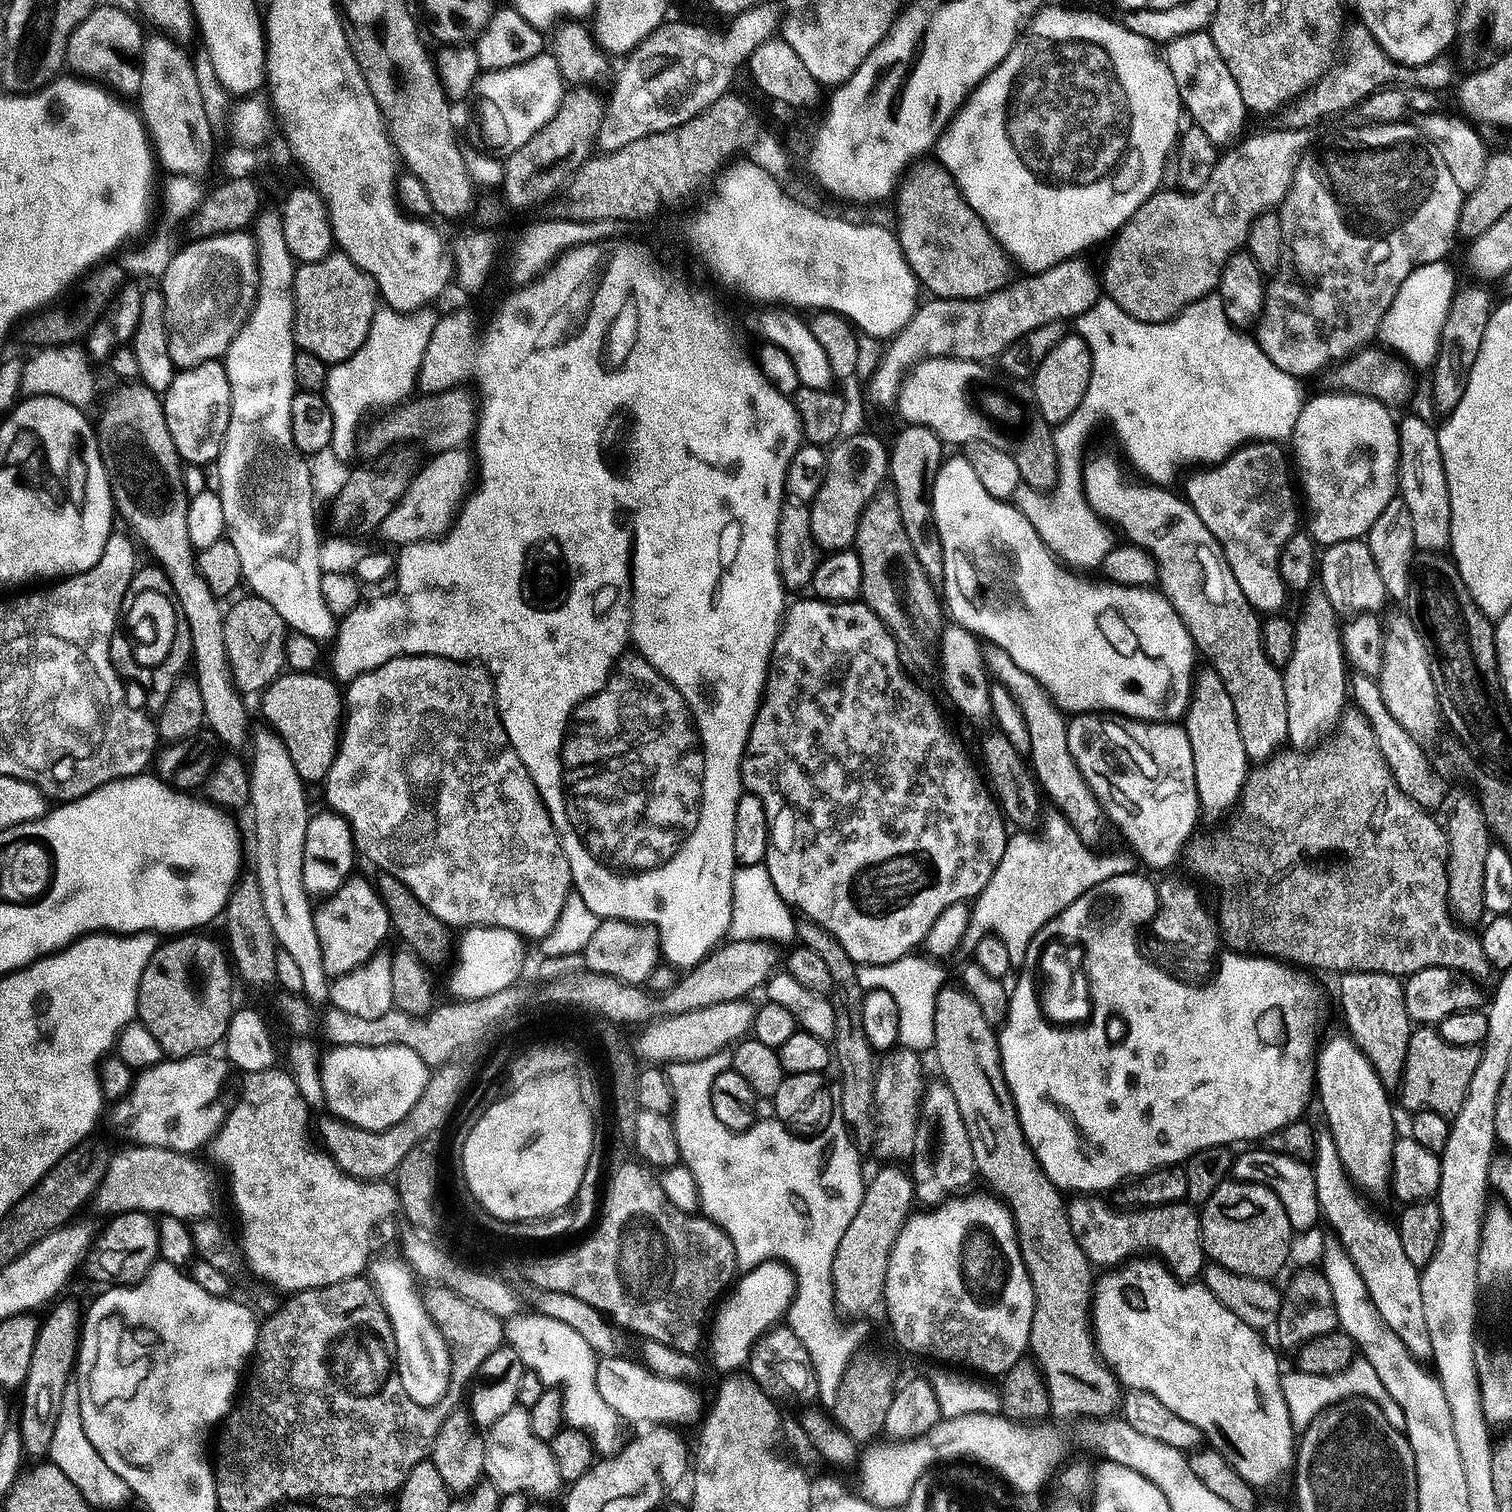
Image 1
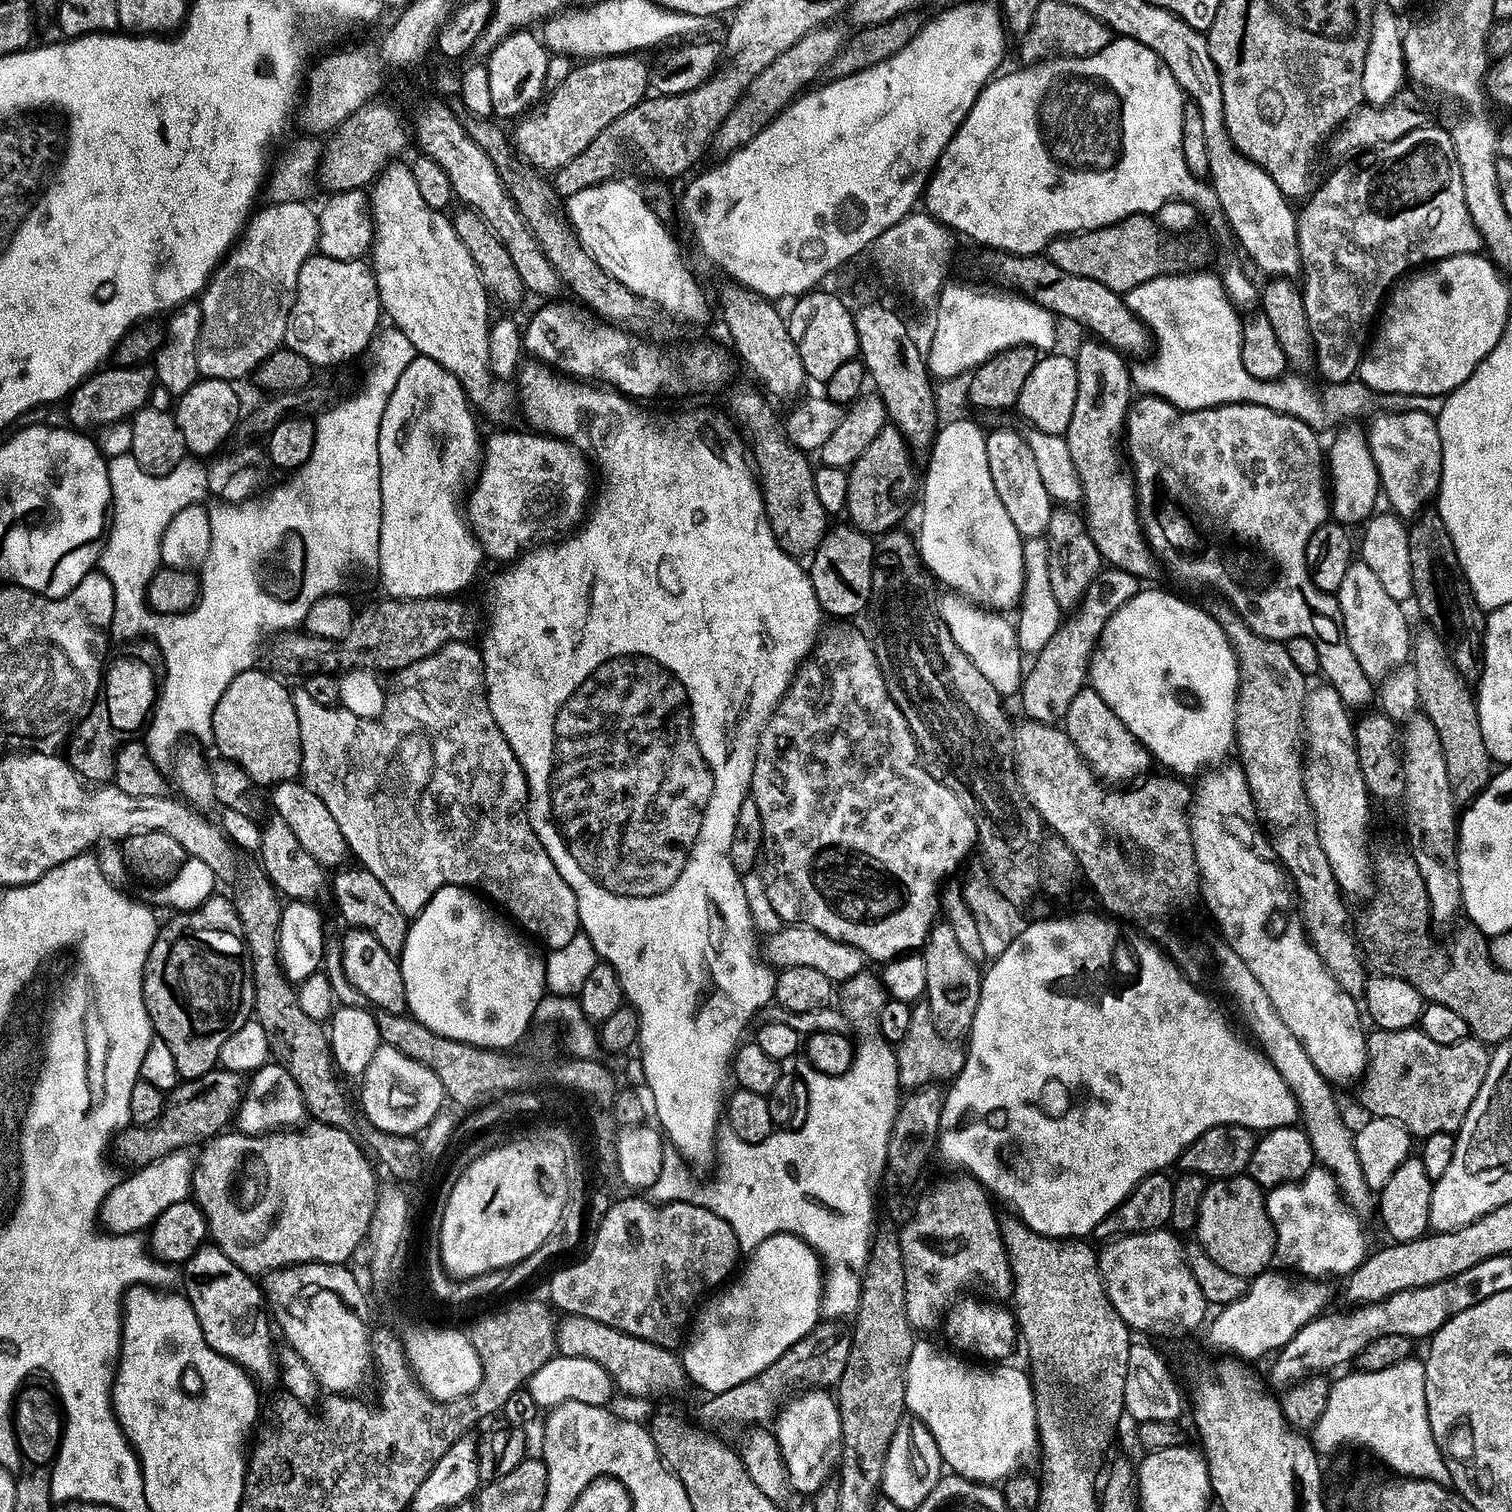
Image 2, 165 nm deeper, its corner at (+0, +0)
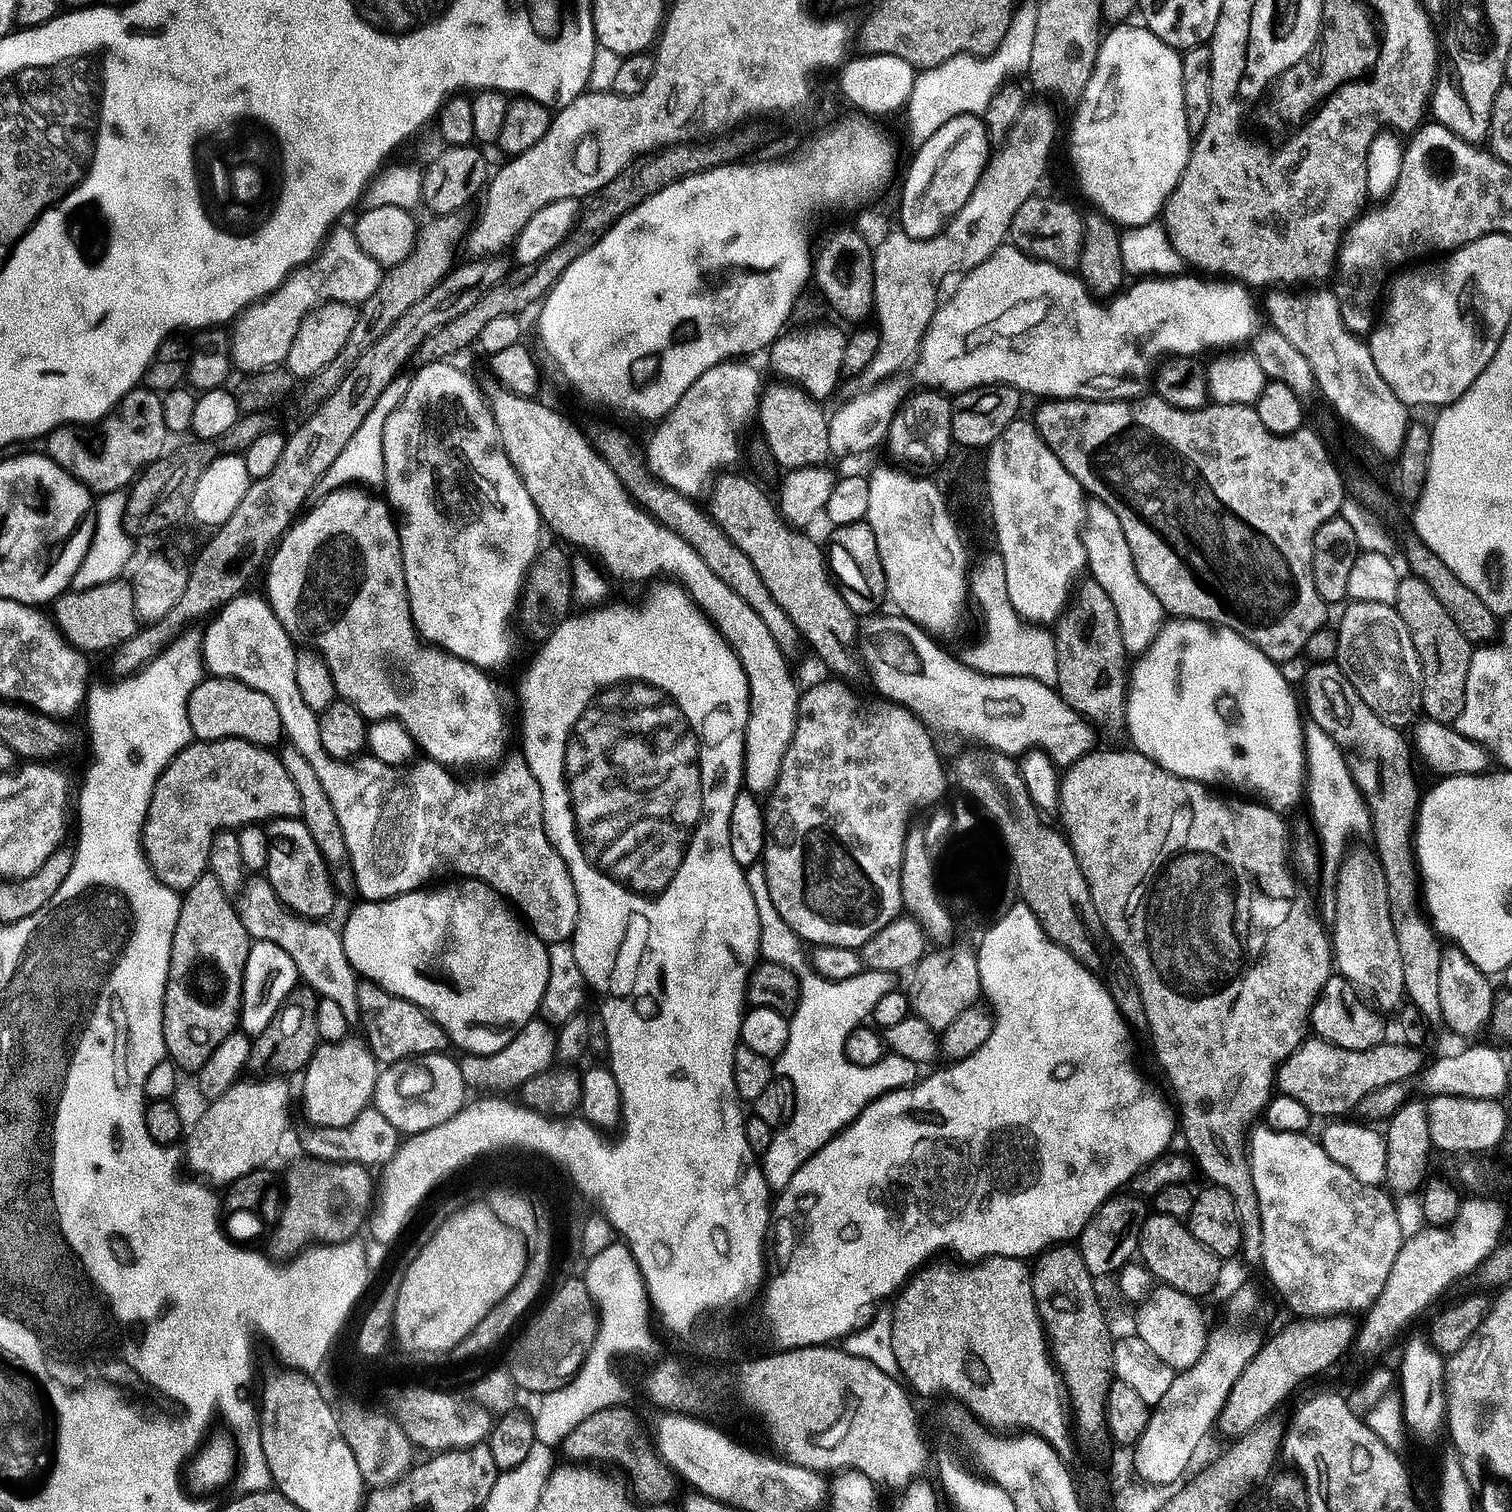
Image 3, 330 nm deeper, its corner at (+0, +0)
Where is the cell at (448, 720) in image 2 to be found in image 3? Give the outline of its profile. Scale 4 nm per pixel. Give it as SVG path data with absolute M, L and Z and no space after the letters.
M245 594L230 601L215 615L216 620L203 633L201 656L204 658L205 669L213 677L240 680L246 686L266 694L281 715L283 735L288 738L293 736L291 747L303 756L309 755L308 748L317 754L321 753L323 748L317 709L308 705L300 689L300 680L296 677L296 668L288 664L288 630L263 595L252 595Z

